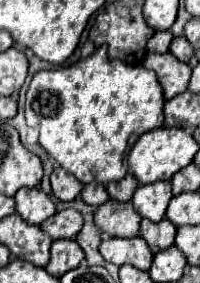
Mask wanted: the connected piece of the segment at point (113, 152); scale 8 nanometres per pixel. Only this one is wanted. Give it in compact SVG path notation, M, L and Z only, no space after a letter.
M105 45L95 49L93 55L79 59L73 65L61 69L39 71L27 91L25 117L27 125L39 131L39 143L43 149L71 175L81 183L109 183L121 181L127 173L127 153L133 147L141 133L157 129L163 125L163 91L157 81L157 75L143 65L127 65L123 61L111 61L107 57Z

